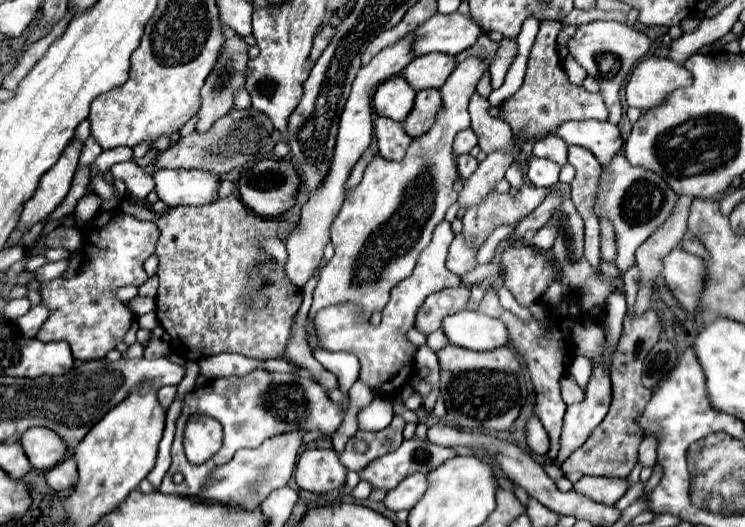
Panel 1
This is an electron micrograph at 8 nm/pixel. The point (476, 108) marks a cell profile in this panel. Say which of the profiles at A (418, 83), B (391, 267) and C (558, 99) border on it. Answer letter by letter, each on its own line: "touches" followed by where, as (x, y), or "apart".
A: apart
B: touches (468, 110)
C: touches (507, 123)

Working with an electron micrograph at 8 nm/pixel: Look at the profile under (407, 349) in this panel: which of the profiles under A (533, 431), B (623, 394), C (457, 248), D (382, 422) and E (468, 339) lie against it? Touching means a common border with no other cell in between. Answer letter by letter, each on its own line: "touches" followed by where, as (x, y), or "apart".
A: apart
B: apart
C: touches (446, 260)
D: touches (384, 395)
E: apart

